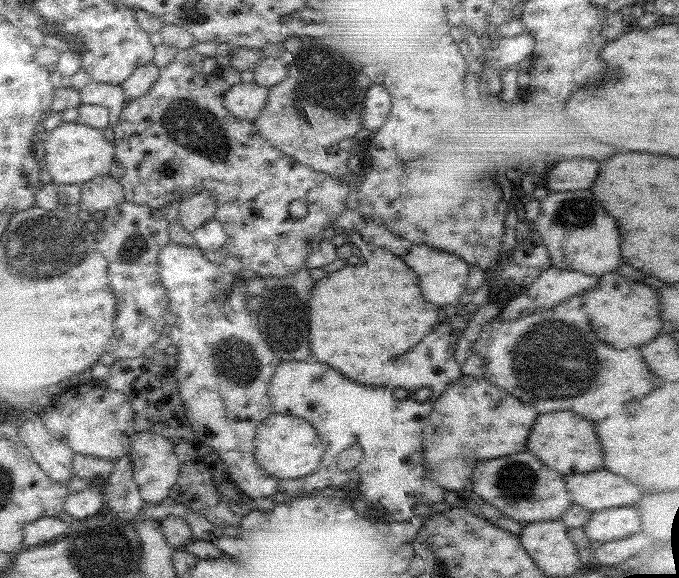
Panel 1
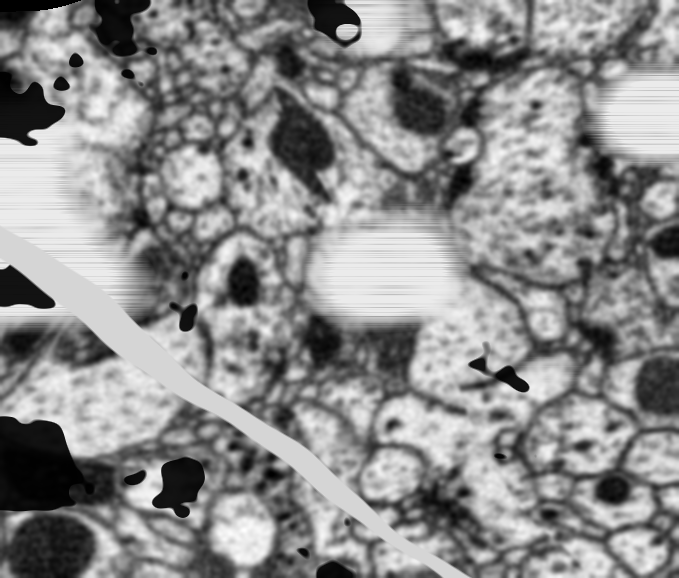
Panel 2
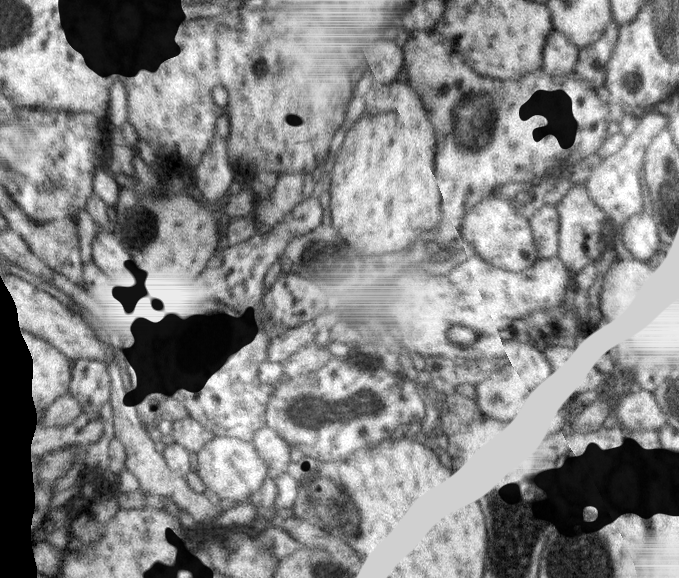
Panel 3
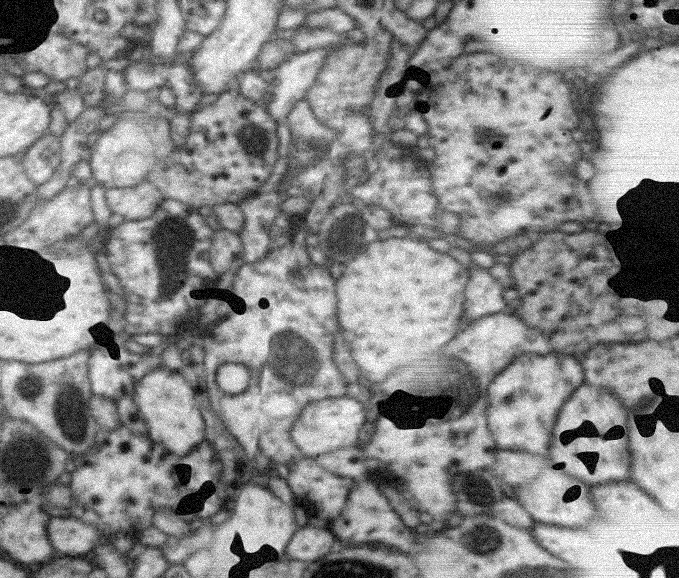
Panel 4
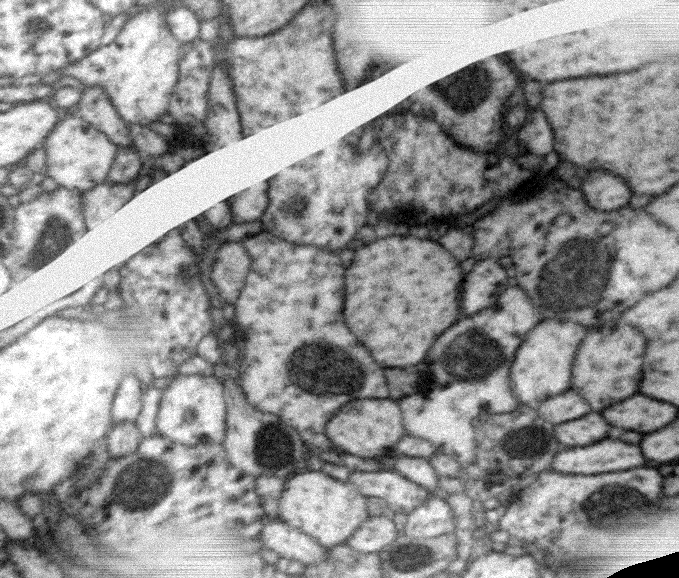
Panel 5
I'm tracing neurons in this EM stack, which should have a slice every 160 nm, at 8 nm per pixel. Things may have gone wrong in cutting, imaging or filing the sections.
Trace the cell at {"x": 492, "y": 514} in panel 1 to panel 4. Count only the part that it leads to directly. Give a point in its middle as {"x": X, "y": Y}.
{"x": 478, "y": 493}

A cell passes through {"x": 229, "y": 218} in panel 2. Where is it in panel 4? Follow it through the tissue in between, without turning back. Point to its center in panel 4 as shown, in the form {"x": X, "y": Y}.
{"x": 138, "y": 203}

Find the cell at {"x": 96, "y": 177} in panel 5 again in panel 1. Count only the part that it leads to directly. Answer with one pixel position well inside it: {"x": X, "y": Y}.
{"x": 74, "y": 154}

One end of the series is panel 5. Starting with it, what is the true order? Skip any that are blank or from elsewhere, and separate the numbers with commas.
5, 4, 3, 2, 1

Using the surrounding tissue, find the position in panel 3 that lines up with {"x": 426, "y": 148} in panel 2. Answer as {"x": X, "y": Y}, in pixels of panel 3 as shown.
{"x": 210, "y": 208}

